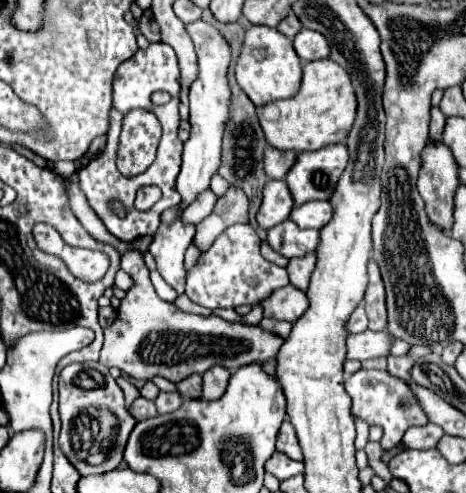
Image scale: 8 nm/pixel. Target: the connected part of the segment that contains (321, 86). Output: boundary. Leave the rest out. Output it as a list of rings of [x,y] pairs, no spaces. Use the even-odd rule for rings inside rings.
[[[330,58],[306,62],[302,66],[300,92],[288,100],[268,102],[256,108],[260,126],[270,146],[278,150],[318,150],[328,144],[346,142],[356,116],[356,96],[348,74]]]

